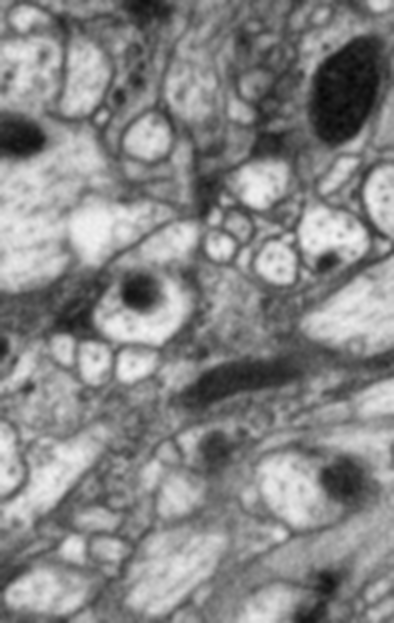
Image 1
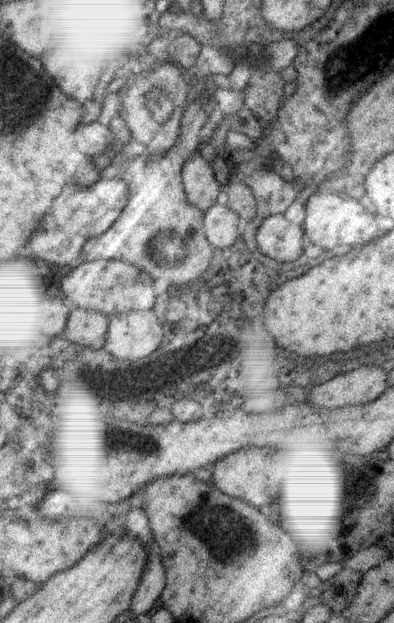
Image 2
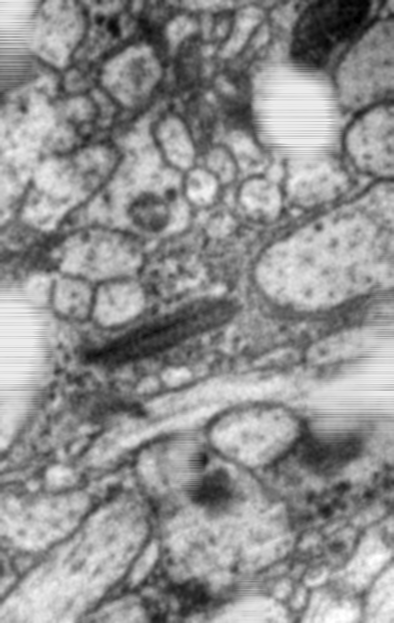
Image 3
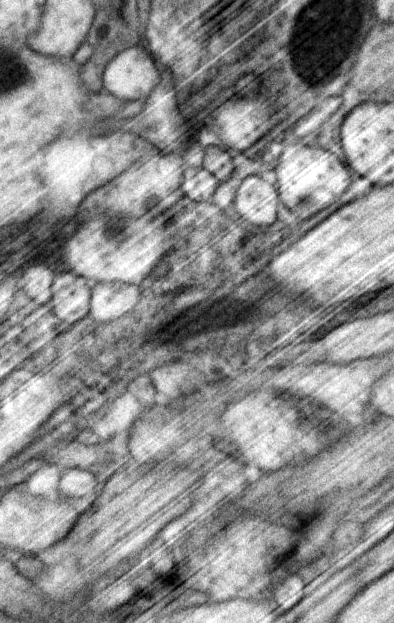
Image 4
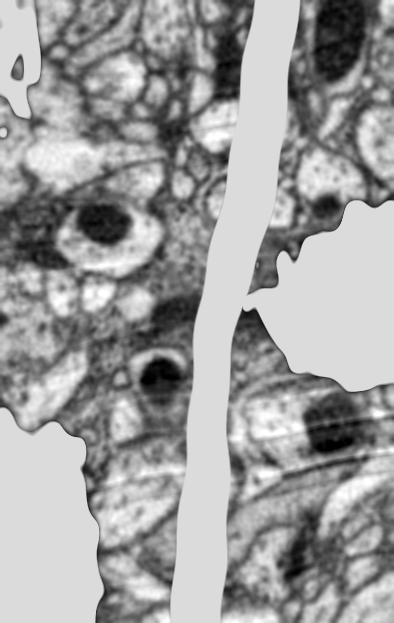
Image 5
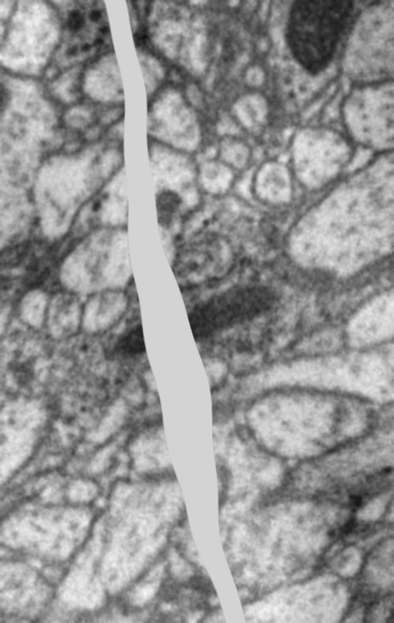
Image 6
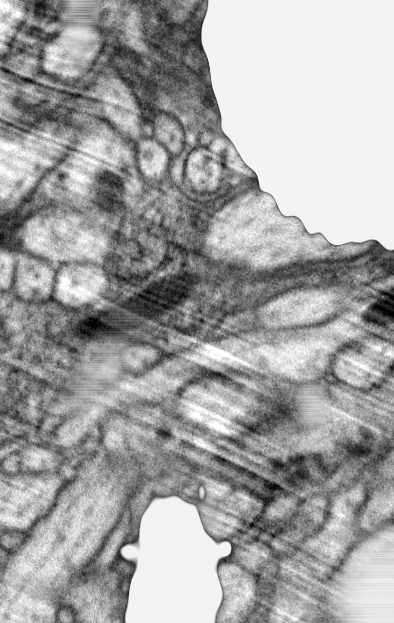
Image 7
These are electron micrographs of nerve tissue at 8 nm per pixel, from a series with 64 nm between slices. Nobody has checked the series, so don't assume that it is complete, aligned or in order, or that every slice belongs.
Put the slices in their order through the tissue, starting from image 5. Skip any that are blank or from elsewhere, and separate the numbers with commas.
5, 1, 4, 6, 7, 3, 2

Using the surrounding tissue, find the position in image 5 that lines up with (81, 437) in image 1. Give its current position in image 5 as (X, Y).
(55, 372)

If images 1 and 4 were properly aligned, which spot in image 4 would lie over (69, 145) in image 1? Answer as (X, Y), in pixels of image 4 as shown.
(50, 79)

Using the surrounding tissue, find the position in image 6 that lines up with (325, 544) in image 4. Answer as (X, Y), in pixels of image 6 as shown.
(381, 515)

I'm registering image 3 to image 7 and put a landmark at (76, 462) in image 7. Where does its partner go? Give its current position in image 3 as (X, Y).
(104, 484)

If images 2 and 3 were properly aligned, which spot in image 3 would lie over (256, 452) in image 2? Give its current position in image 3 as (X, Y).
(248, 414)

